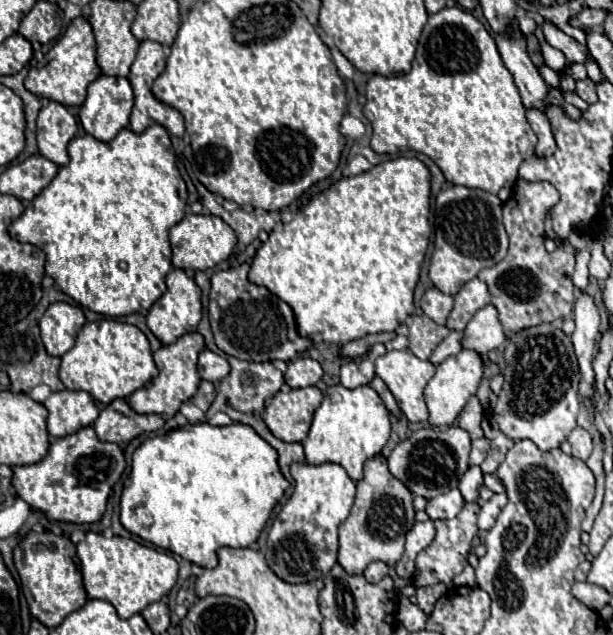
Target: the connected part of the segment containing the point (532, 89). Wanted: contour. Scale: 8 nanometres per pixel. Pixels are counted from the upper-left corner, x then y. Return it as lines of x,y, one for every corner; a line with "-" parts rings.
519,30
519,38
507,38
507,34
493,34
497,50
507,66
507,70
513,74
515,84
521,92
521,100
525,108
541,108
545,110
545,94
547,84
539,76
537,68
533,66
529,54
527,54
527,40
523,32

